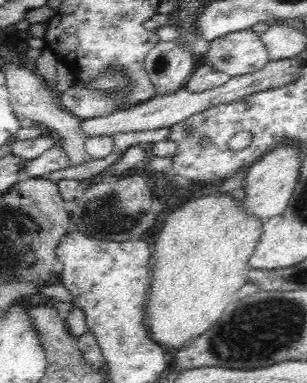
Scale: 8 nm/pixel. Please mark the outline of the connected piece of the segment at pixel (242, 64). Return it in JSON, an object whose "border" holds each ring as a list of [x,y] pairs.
{"border":[[[250,29],[229,33],[223,38],[213,40],[209,51],[204,55],[207,65],[229,77],[244,76],[262,70],[269,62],[267,50],[259,39],[259,34],[253,33]]]}

